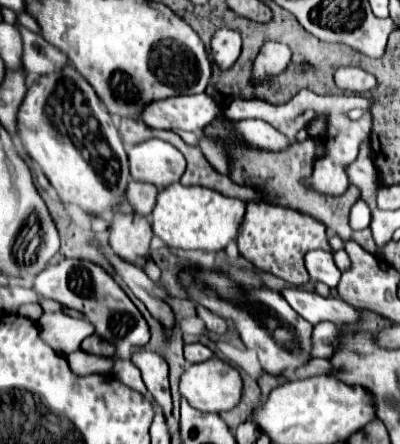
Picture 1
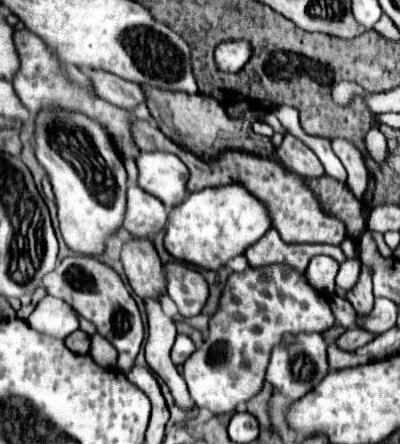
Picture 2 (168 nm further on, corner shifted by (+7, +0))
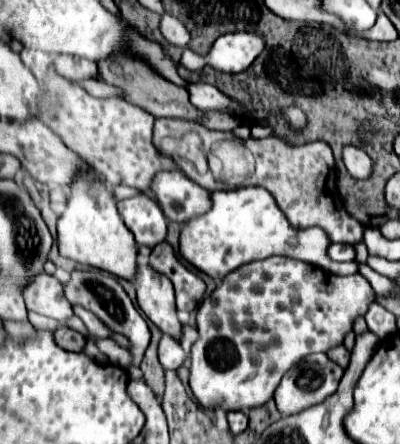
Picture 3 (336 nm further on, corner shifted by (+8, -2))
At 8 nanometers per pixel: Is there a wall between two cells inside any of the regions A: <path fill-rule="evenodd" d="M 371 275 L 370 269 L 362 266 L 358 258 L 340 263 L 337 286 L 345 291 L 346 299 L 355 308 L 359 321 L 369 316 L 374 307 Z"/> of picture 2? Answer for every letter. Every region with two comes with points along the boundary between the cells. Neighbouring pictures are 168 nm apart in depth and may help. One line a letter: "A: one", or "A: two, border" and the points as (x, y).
A: two, border (363, 266), (357, 281), (346, 293)

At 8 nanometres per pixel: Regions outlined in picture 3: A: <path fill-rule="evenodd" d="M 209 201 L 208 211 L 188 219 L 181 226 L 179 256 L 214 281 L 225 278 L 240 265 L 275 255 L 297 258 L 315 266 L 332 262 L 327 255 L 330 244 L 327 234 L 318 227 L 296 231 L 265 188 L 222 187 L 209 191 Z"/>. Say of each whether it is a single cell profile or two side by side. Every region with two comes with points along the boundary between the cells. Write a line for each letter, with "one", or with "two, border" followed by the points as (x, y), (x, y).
A: one

